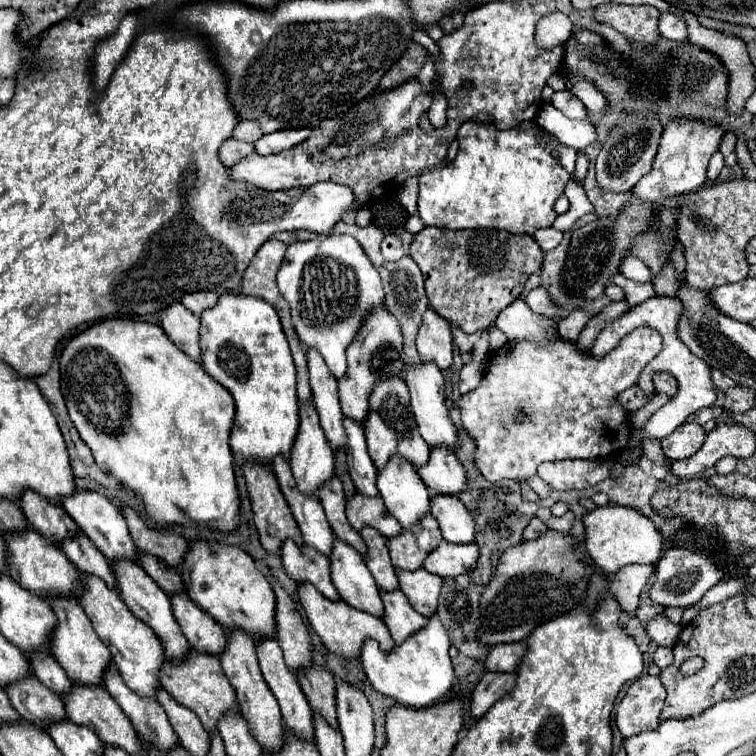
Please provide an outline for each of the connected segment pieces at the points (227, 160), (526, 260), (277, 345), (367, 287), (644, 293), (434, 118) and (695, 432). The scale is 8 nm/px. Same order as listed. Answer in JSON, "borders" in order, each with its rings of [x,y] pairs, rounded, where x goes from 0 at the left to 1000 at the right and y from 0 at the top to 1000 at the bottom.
{"borders":[[[[300,184],[300,187],[295,189],[295,194],[290,197],[290,210],[292,210],[292,216],[298,216],[298,218],[303,221],[306,216],[313,216],[316,210],[321,210],[324,205],[329,205],[329,202],[335,202],[335,200],[337,200],[335,189]]],[[[557,303],[544,321],[544,340],[554,351],[567,403],[597,430],[615,440],[647,438],[647,467],[671,456],[665,438],[655,433],[657,417],[692,385],[694,372],[718,348],[718,332],[702,311],[673,311],[657,303]]],[[[292,390],[287,403],[266,417],[266,464],[269,488],[311,528],[313,546],[311,565],[306,570],[306,597],[316,599],[324,610],[348,612],[356,618],[366,602],[382,610],[390,573],[396,570],[396,533],[390,520],[390,483],[366,411],[340,393]]],[[[433,311],[414,319],[390,319],[377,332],[374,351],[366,361],[366,377],[385,406],[385,425],[401,462],[419,462],[427,470],[440,499],[451,501],[459,491],[456,464],[464,456],[464,448],[470,448],[470,438],[475,438],[475,433],[480,430],[480,417],[485,417],[491,406],[504,406],[509,401],[504,366],[485,343],[478,324],[464,311]]],[[[821,361],[813,364],[811,374],[819,377],[819,380],[829,388],[829,401],[832,401],[835,406],[840,406],[840,403],[845,403],[845,401],[851,401],[851,398],[866,393],[866,385],[864,385],[864,377],[861,377],[861,374],[845,377],[845,374],[837,374],[837,372],[827,369]]],[[[579,118],[573,127],[573,134],[566,148],[567,160],[574,168],[589,167],[591,160],[591,142],[590,130],[583,119]]],[[[903,560],[888,575],[874,581],[874,591],[885,607],[906,607],[906,604],[917,602],[919,597],[925,597],[933,578],[935,575],[927,562]]]]}

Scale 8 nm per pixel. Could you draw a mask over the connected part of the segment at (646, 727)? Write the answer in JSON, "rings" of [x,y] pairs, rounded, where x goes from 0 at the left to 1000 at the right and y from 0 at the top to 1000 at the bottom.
{"rings":[[[851,893],[840,898],[816,933],[816,962],[824,975],[864,967],[872,962],[880,930],[880,909],[872,896]]]}

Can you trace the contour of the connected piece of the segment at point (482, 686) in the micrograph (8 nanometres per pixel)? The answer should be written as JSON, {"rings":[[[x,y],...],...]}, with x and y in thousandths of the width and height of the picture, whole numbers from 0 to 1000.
{"rings":[[[642,890],[626,914],[623,946],[636,948],[649,933],[665,925],[684,903],[684,890]]]}

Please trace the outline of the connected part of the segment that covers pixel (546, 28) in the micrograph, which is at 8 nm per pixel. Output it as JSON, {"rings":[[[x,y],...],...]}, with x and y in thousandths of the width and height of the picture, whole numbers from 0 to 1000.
{"rings":[[[739,15],[731,20],[724,20],[710,33],[710,44],[708,44],[710,62],[731,65],[734,60],[739,60],[745,52],[750,52],[755,46],[755,38],[758,38],[758,30],[753,28],[750,20],[739,17]]]}

